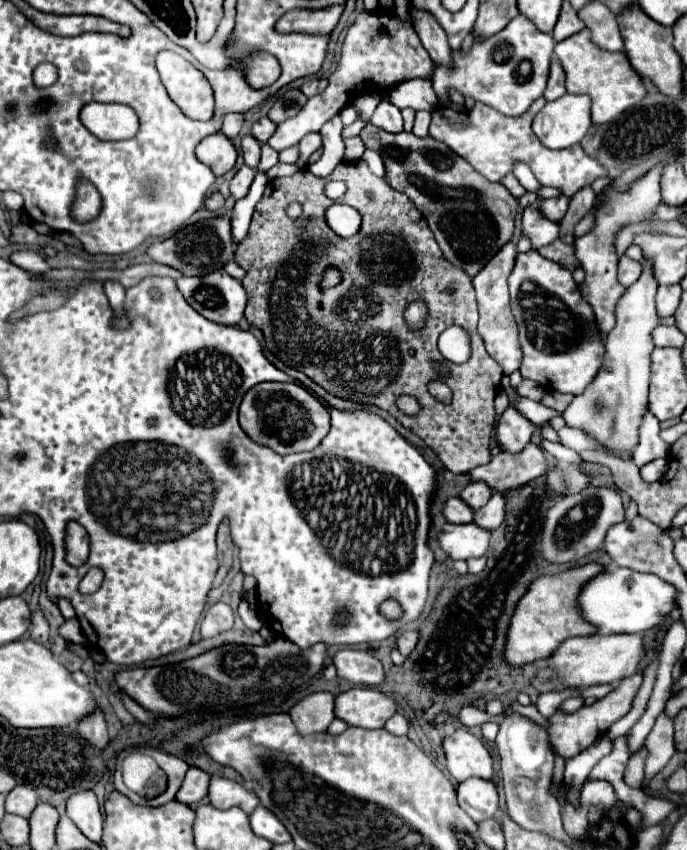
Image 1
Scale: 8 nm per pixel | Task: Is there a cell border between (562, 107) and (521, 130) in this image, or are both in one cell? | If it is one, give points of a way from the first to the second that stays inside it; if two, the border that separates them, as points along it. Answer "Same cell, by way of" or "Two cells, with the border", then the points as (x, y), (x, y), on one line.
Two cells, with the border (548, 101), (545, 107), (535, 116), (532, 125), (534, 133), (541, 141), (541, 144), (550, 149), (563, 149), (580, 143)

